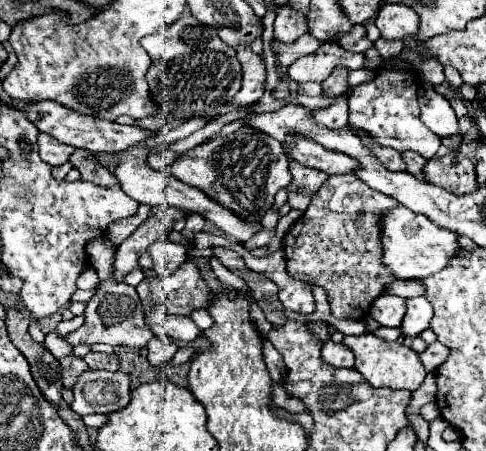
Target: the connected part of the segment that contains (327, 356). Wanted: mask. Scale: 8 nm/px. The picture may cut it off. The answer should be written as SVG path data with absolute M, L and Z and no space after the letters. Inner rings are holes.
M327 341L321 349L321 361L329 363L331 367L353 367L355 357L353 351L349 351L343 343Z

